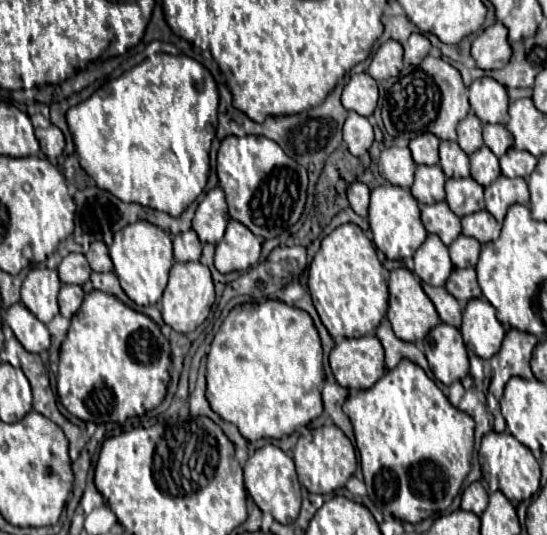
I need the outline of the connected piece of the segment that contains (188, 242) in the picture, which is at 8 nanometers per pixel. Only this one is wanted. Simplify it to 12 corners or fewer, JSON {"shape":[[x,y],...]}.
{"shape":[[195,230],[173,236],[179,262],[199,260],[201,242]]}

